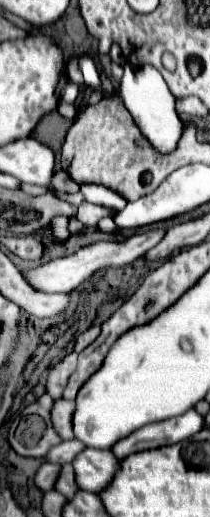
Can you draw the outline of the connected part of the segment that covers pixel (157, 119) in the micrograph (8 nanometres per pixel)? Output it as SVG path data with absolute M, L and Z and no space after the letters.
M127 63L121 85L115 91L103 91L103 99L107 99L107 97L117 97L123 101L127 111L133 115L135 125L139 127L141 135L151 143L151 147L155 147L155 151L159 151L159 155L167 155L167 153L175 151L175 147L181 139L181 133L183 133L183 121L177 115L173 93L169 91L163 75L155 67L143 65L143 67L135 69Z

